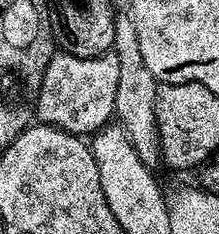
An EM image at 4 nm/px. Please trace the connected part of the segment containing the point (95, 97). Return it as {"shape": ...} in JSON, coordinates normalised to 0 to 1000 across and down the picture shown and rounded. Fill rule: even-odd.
{"shape":[[[269,218],[210,286],[164,432],[164,496],[187,526],[242,530],[338,581],[406,585],[507,526],[530,436],[530,350],[548,338],[548,265],[516,231],[438,248],[347,248]]]}

